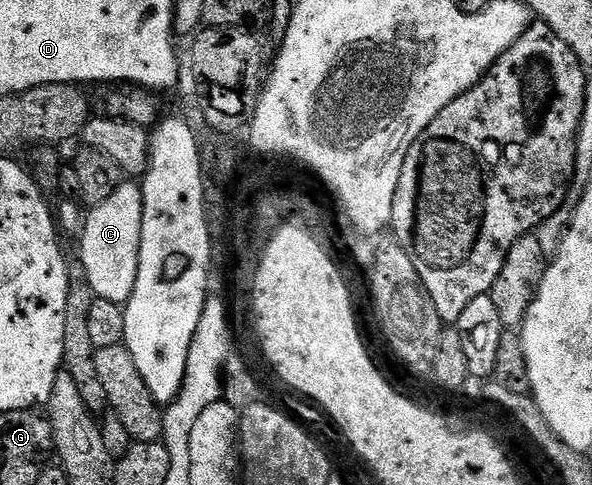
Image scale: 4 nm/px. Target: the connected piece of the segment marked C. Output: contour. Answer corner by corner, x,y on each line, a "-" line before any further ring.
122,182
115,190
115,194
107,198
107,202
99,202
88,209
79,233
79,240
81,240
79,259
86,268
87,281
90,282
90,288
96,299
115,302
122,306
129,303
131,294
135,290
135,278
139,270
139,246
142,234
143,194
136,183

